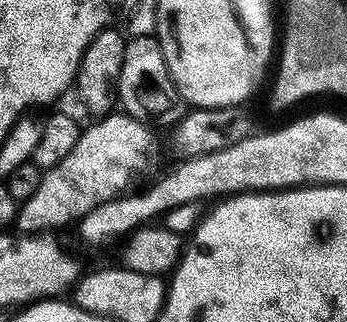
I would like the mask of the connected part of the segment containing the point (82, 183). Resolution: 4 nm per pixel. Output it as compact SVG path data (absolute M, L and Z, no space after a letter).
M123 113L103 116L92 128L85 130L80 136L74 153L62 161L62 165L54 165L54 169L43 172L43 179L37 193L23 203L20 216L16 219L16 227L24 235L42 235L59 232L59 227L79 224L98 205L109 203L131 192L132 187L152 167L152 158L156 155L156 135L147 123L139 123Z

